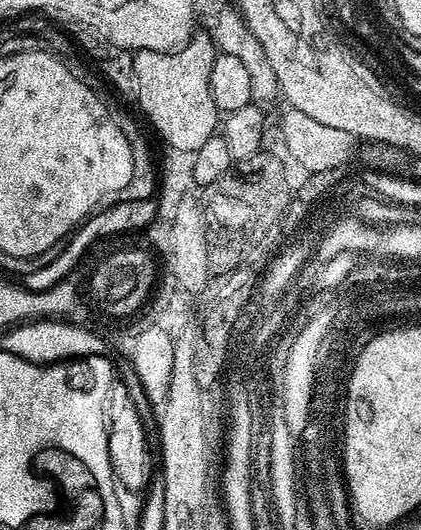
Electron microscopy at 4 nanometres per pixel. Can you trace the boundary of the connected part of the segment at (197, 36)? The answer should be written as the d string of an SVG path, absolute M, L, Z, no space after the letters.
M194 33L183 48L172 52L139 50L133 55L139 96L136 105L153 121L157 134L173 152L196 152L215 134L219 126L219 111L211 100L211 64L219 53L208 33Z

